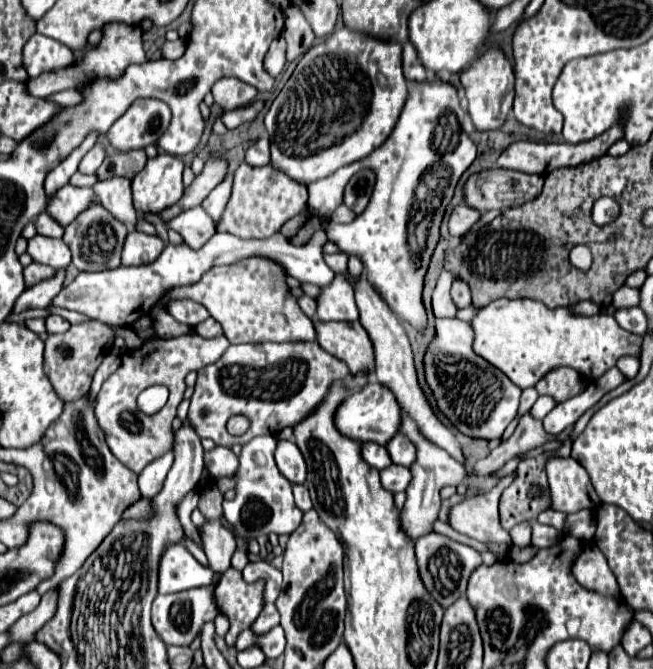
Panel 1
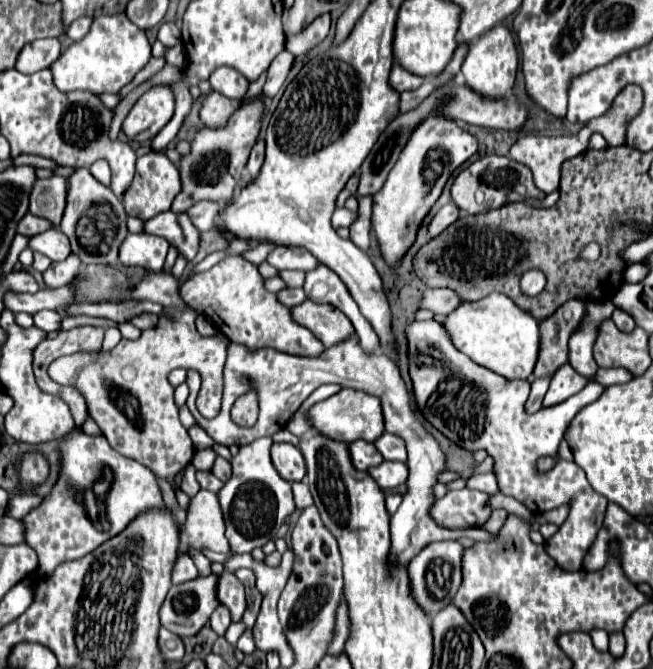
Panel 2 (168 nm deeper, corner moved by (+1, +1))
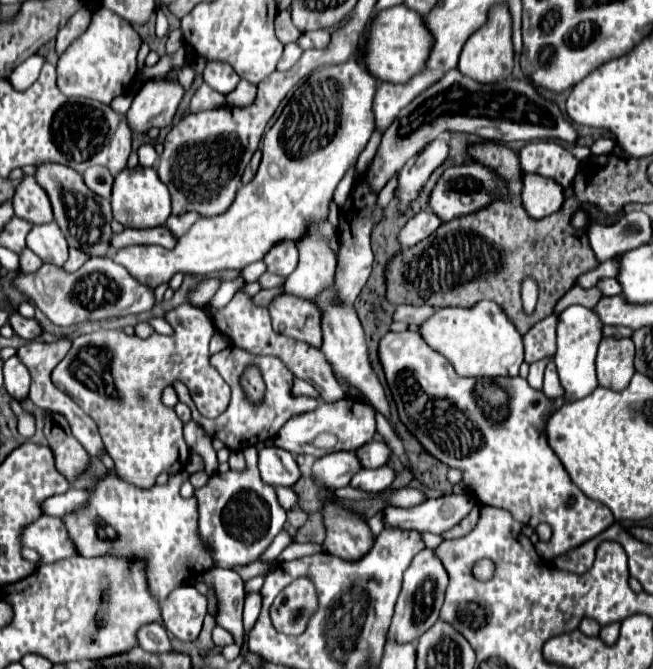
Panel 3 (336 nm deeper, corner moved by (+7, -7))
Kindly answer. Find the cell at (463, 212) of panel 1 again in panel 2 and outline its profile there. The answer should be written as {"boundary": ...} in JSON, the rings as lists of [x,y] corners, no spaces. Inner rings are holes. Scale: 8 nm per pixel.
{"boundary":[[[448,202],[446,206],[442,206],[436,216],[432,218],[432,222],[428,224],[428,236],[438,236],[442,230],[446,230],[446,226],[450,226],[452,222],[456,222],[456,218],[460,216],[460,210],[456,210],[454,202]]]}

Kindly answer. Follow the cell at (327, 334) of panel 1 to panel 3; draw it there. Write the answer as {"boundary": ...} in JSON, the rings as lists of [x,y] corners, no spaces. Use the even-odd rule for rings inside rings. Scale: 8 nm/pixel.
{"boundary":[[[282,294],[270,304],[272,328],[294,340],[302,340],[310,346],[322,346],[322,310],[312,302]]]}

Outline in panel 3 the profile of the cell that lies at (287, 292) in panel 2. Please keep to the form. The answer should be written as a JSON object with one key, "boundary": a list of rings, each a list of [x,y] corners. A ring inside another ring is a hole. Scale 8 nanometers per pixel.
{"boundary":[[[270,288],[270,290],[260,290],[252,300],[258,304],[258,306],[270,306],[270,302],[276,298],[276,296],[280,296],[280,294],[284,294],[284,288]]]}

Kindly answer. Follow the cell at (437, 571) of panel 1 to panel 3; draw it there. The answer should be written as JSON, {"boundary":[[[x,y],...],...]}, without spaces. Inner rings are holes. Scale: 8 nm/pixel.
{"boundary":[[[424,548],[422,552],[418,552],[408,570],[404,572],[404,584],[394,608],[388,638],[396,642],[416,642],[438,620],[438,612],[444,604],[446,586],[448,586],[448,574],[446,568],[442,566],[442,560],[434,554],[434,550]]]}

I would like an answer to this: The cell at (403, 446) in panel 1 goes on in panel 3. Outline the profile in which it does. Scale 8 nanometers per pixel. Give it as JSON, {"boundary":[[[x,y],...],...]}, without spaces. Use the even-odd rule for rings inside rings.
{"boundary":[[[368,442],[366,446],[358,448],[356,450],[360,462],[364,468],[380,468],[380,466],[386,466],[388,460],[390,460],[390,448],[384,444],[384,442]]]}

